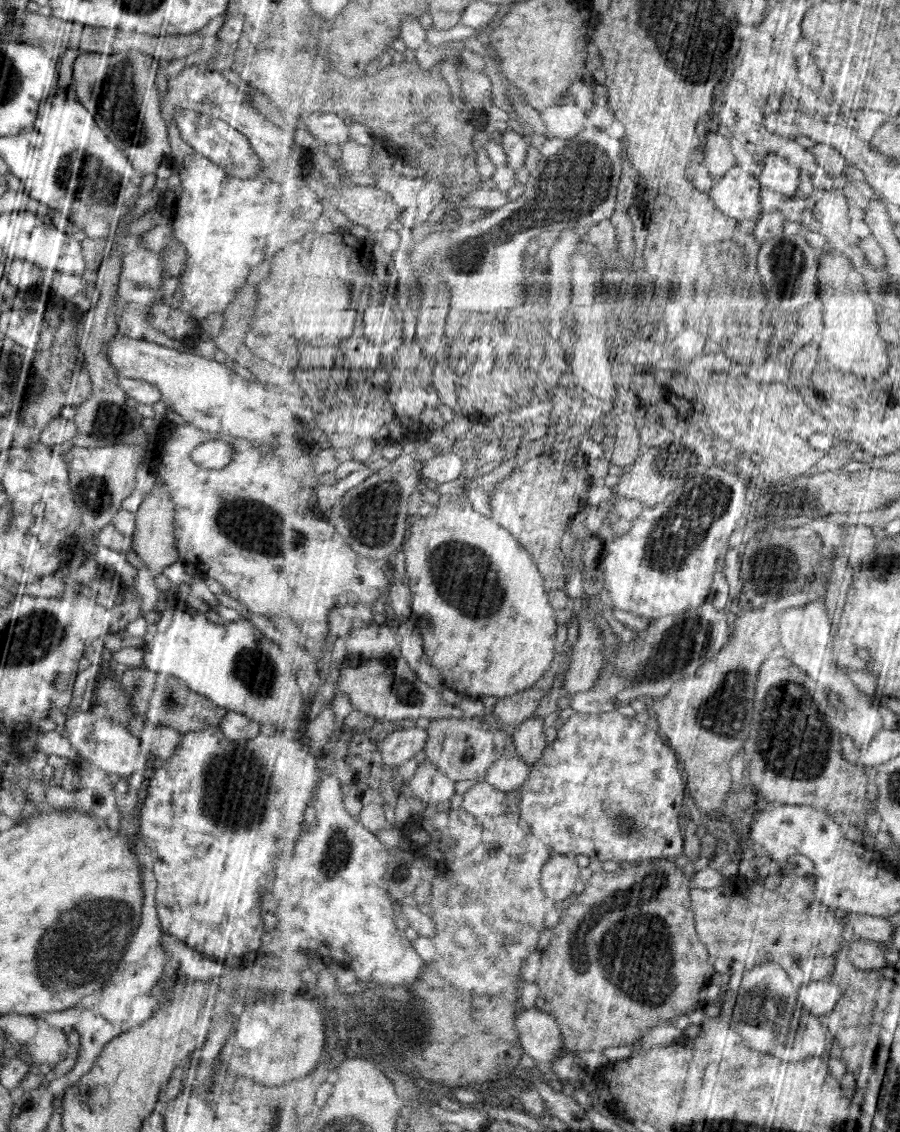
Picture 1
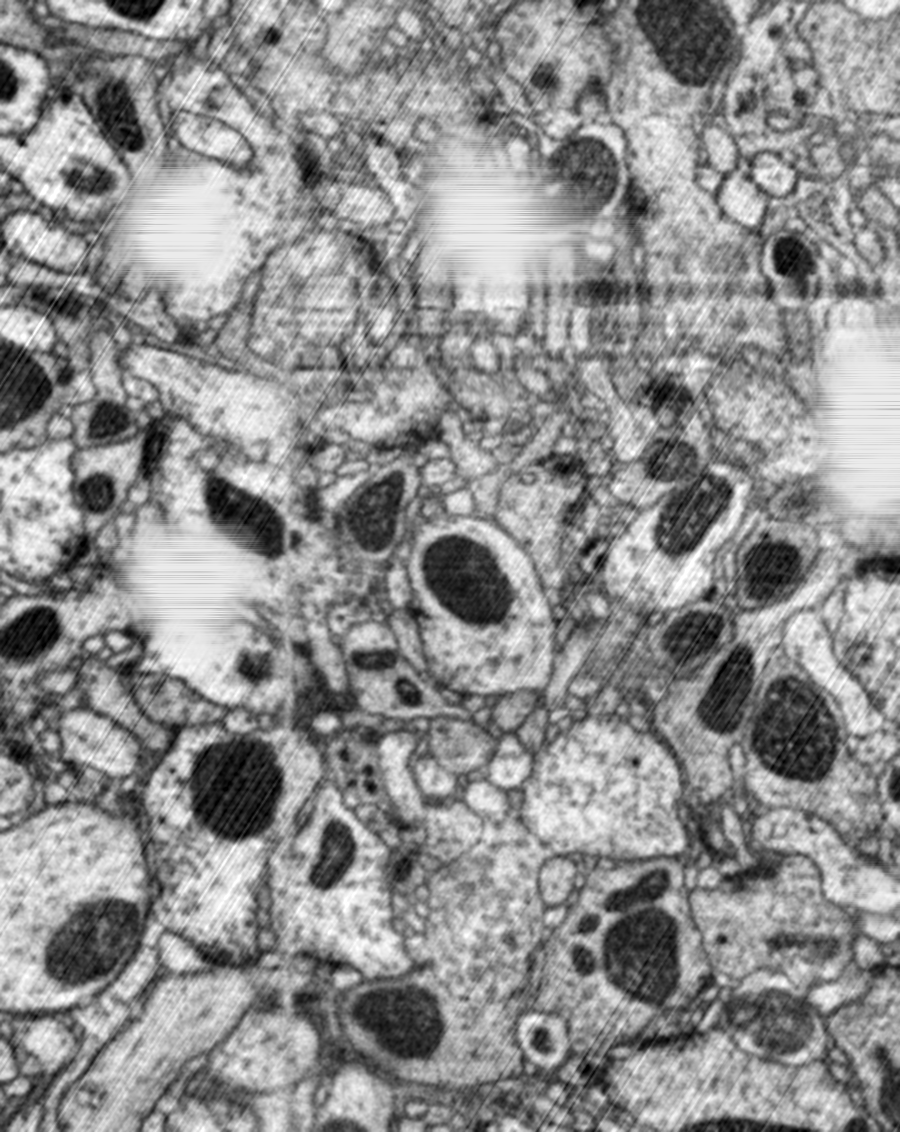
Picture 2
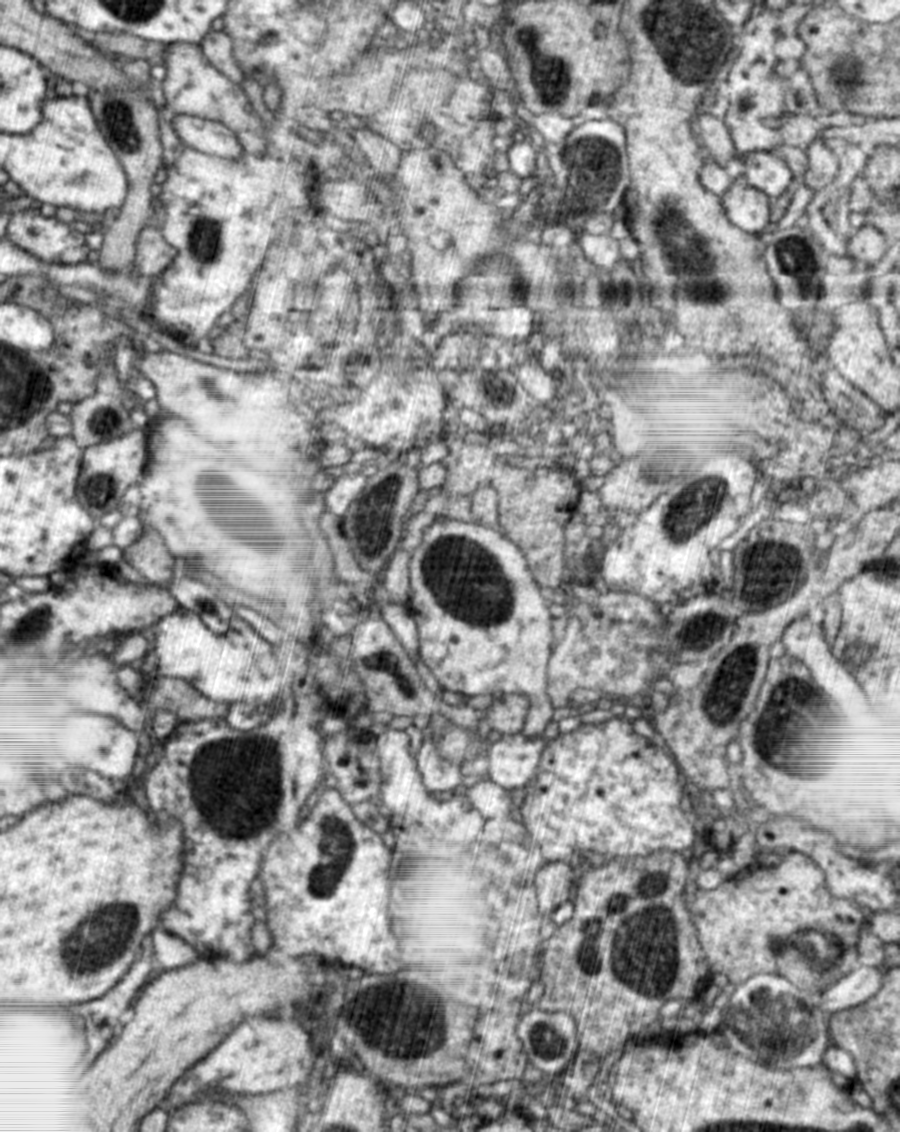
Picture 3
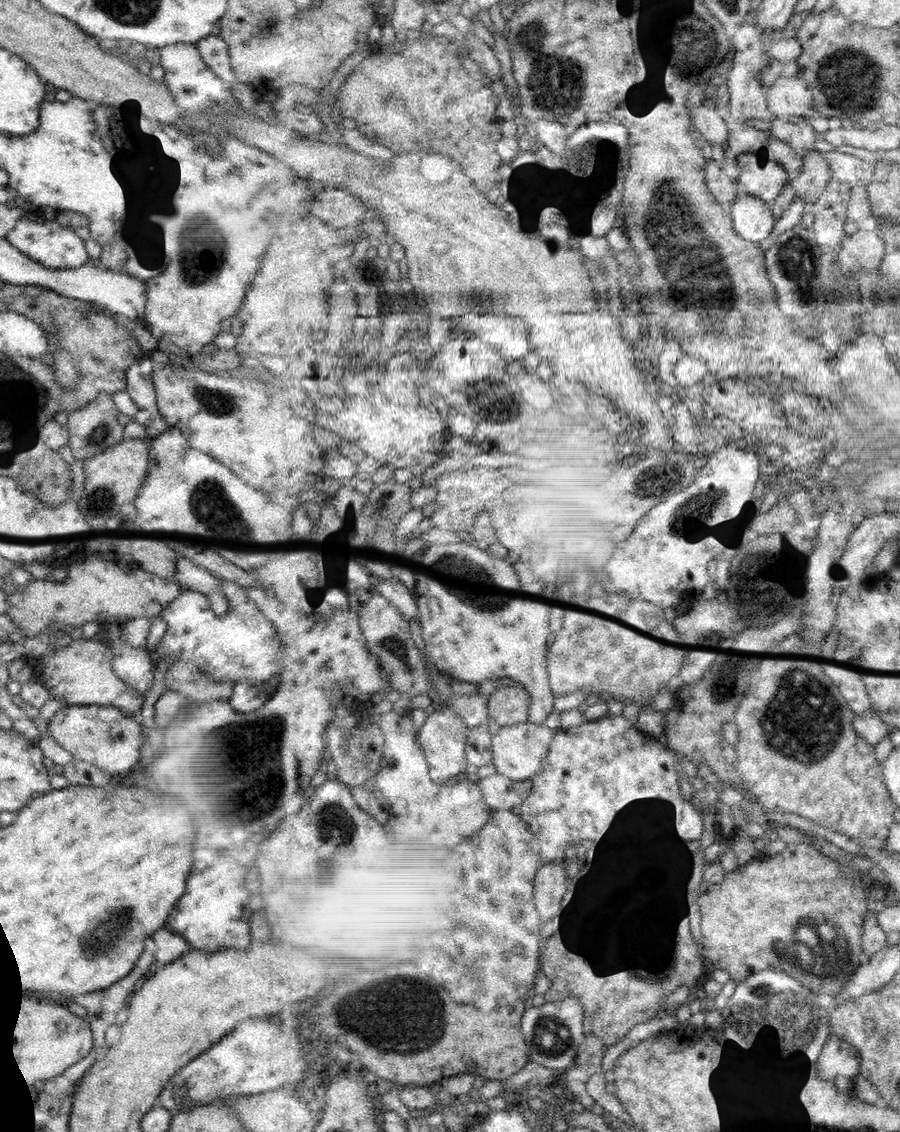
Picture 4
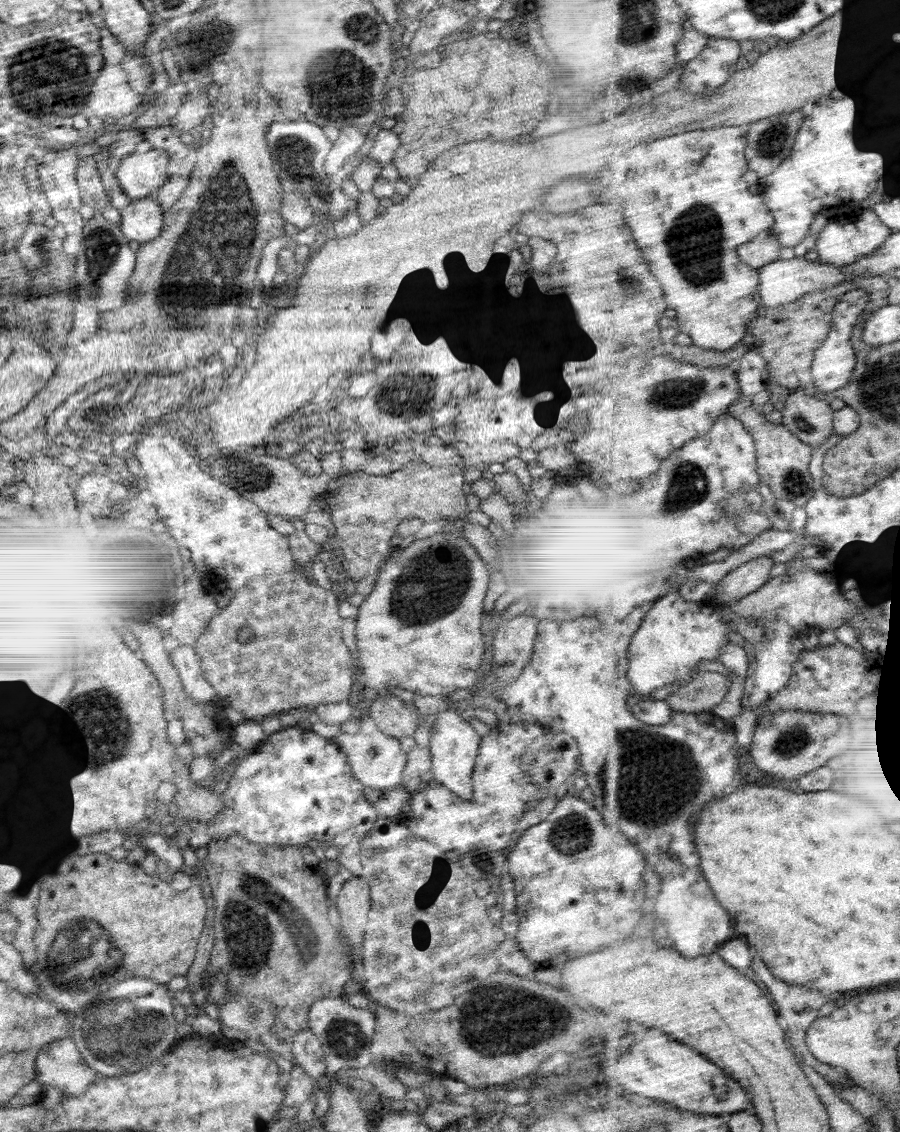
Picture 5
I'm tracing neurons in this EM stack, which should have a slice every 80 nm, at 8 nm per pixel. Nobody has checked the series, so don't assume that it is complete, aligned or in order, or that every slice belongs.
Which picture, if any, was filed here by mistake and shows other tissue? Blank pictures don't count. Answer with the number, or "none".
none

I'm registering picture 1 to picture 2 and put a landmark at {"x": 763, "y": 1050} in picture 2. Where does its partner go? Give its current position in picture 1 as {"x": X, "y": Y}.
{"x": 763, "y": 1050}

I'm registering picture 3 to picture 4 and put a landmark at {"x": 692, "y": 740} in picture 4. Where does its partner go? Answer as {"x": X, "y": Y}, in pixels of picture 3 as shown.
{"x": 691, "y": 748}

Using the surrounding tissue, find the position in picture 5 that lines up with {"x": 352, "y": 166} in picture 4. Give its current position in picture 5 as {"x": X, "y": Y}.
{"x": 546, "y": 159}

